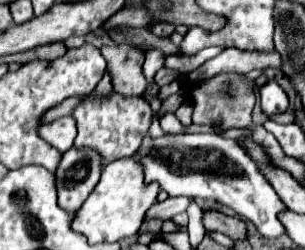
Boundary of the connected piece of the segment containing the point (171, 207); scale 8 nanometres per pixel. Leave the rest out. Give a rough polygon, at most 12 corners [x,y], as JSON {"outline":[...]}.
{"outline":[[168,197],[158,203],[158,219],[186,211],[188,197]]}

